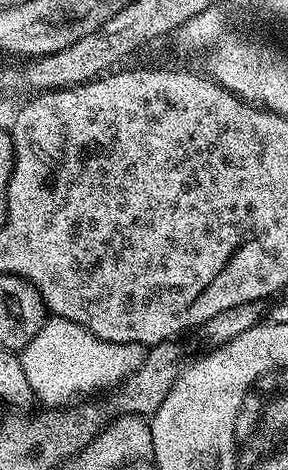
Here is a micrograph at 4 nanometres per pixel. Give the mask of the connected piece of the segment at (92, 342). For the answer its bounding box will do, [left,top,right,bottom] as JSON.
[19,316,145,408]

